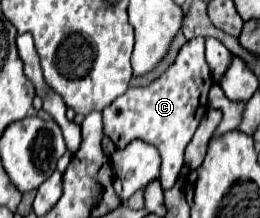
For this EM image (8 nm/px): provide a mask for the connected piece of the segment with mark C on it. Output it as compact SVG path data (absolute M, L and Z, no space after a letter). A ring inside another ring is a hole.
M194 37L182 45L176 61L152 83L144 87L128 87L124 95L114 99L104 111L104 133L116 147L124 147L132 139L142 139L160 151L160 183L162 189L170 189L184 163L184 149L190 143L202 115L206 115L208 89L214 83L212 71L204 59L204 39Z

